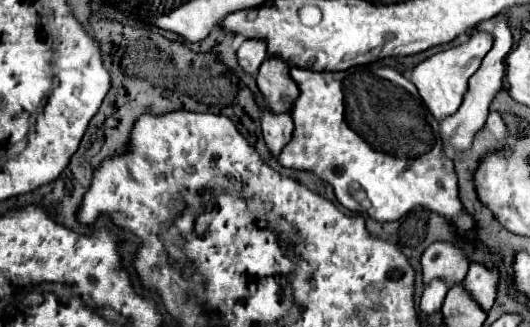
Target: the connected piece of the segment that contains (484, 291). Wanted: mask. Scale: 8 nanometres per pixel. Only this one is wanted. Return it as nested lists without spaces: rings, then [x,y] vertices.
[[[471,263],[469,273],[465,277],[465,285],[469,285],[469,293],[473,293],[473,297],[477,297],[481,305],[485,305],[485,311],[489,311],[497,297],[499,269],[497,267],[489,269],[481,263]]]

